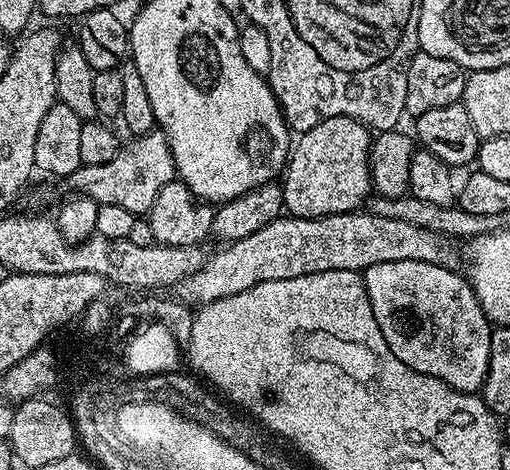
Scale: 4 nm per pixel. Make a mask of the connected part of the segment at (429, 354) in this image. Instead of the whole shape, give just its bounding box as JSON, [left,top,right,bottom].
[366,262,492,393]

